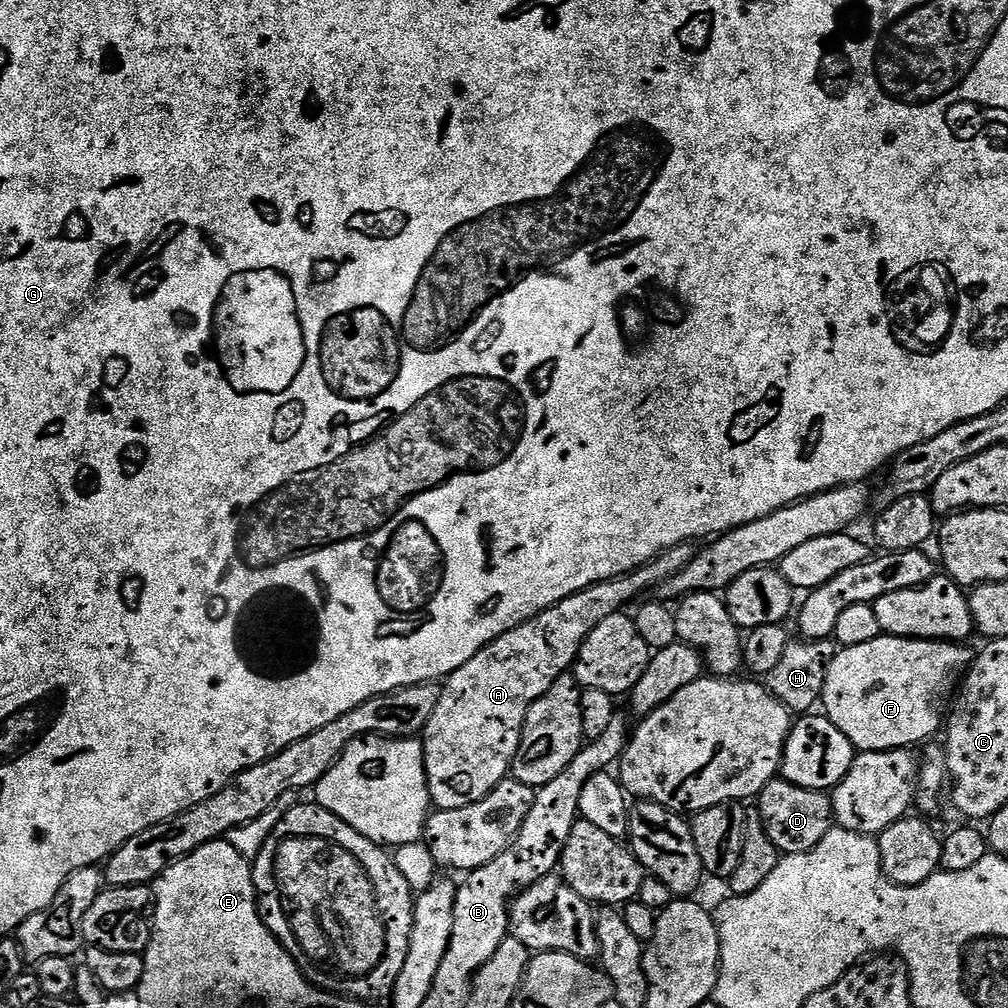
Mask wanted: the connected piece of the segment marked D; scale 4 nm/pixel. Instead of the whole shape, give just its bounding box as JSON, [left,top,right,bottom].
[758,778,834,854]

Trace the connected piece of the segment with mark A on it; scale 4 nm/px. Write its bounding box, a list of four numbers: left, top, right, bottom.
[422,543,694,810]

